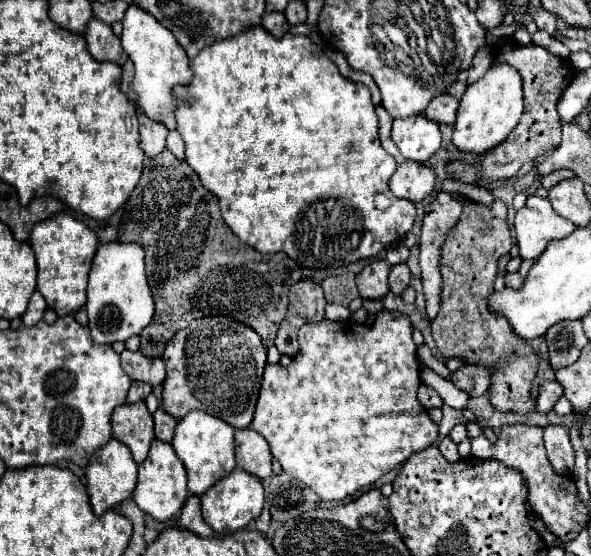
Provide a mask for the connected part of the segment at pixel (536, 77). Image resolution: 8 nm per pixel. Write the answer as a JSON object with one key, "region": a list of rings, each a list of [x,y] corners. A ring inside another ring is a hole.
{"region":[[[503,41],[495,47],[495,61],[507,61],[513,65],[523,77],[523,95],[525,95],[525,111],[517,127],[509,133],[505,143],[497,145],[497,149],[479,155],[475,165],[465,161],[447,161],[445,171],[457,183],[477,185],[483,187],[489,183],[487,179],[507,179],[513,177],[523,163],[535,163],[545,153],[551,153],[561,143],[561,119],[557,117],[557,101],[565,87],[569,85],[569,77],[575,75],[575,69],[569,65],[567,59],[547,53],[537,45],[529,47],[515,47],[513,41]]]}

